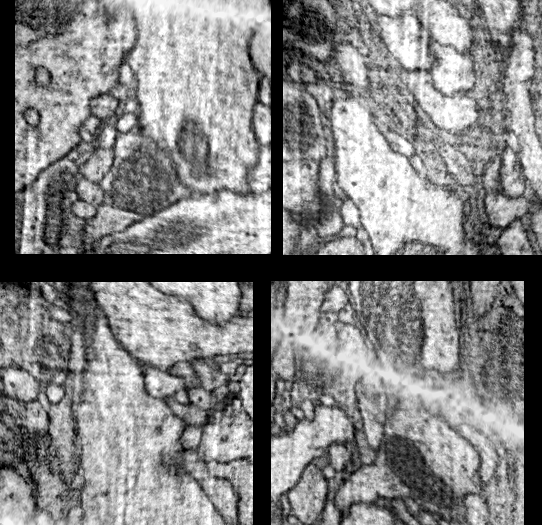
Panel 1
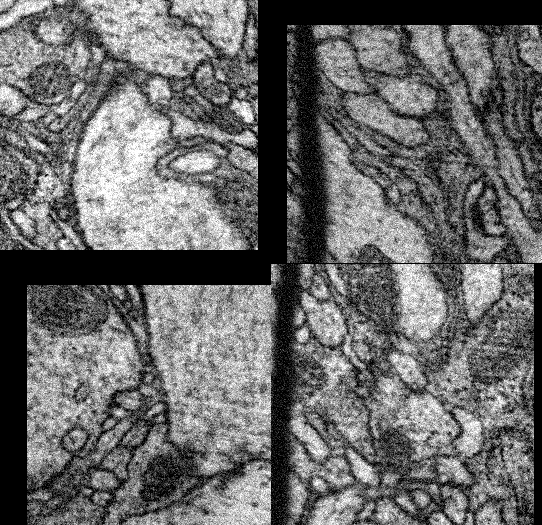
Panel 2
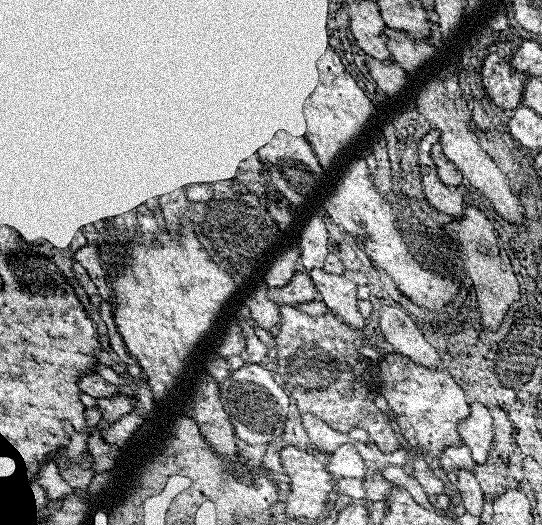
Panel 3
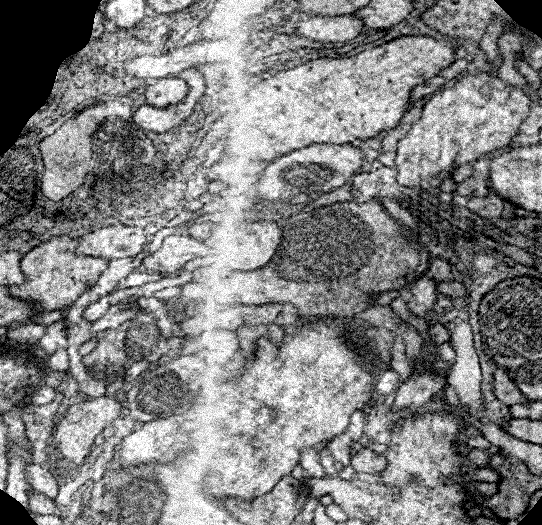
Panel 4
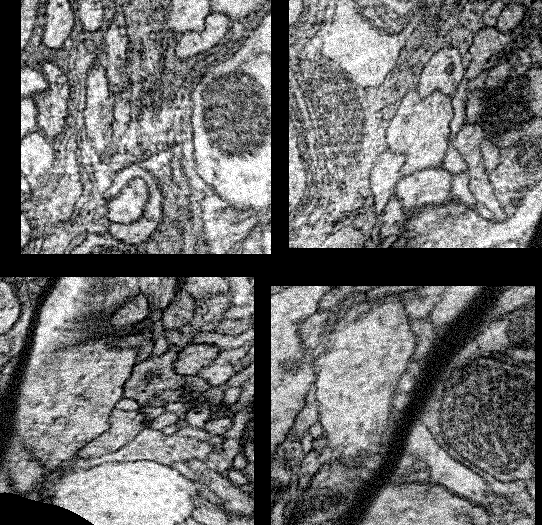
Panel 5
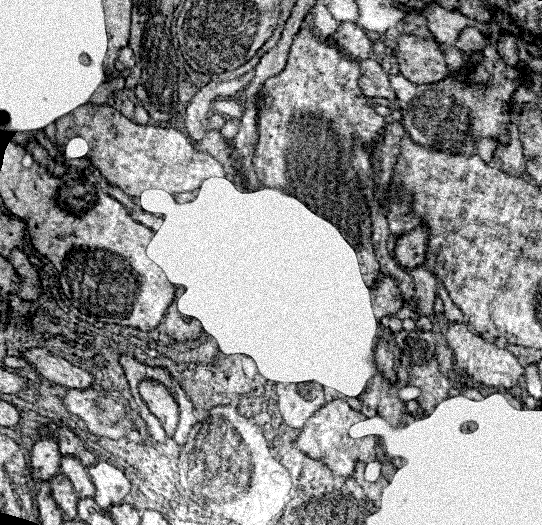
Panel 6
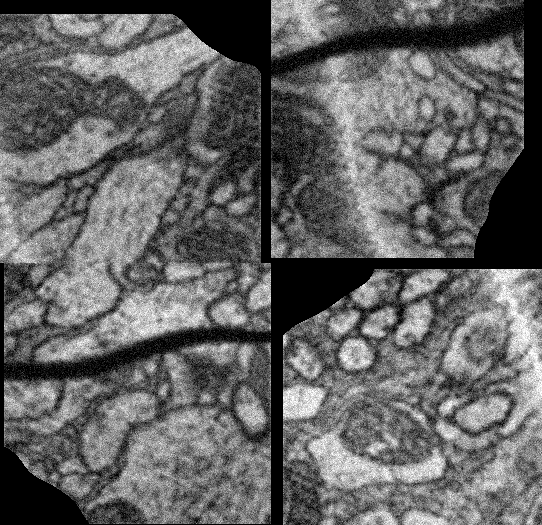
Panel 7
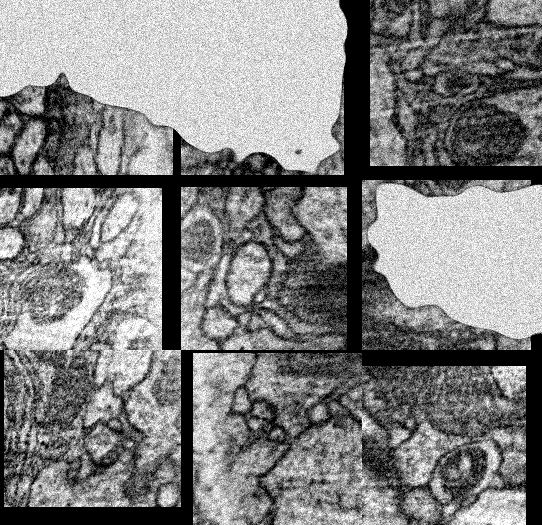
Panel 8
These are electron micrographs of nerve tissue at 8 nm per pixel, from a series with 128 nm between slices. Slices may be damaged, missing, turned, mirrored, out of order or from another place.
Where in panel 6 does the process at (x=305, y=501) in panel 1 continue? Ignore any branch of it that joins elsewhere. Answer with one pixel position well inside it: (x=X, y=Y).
(x=487, y=362)

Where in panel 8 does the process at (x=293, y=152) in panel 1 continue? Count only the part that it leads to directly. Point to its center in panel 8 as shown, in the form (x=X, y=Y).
(x=197, y=243)

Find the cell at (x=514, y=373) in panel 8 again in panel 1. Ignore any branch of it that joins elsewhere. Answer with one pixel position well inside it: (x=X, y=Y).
(x=102, y=106)

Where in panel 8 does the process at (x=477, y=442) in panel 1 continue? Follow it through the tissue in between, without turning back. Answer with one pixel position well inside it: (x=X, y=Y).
(x=106, y=405)

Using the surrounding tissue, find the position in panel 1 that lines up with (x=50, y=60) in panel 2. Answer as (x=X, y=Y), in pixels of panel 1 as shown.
(x=39, y=334)

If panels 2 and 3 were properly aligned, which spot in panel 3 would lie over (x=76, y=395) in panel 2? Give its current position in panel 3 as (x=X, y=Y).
(x=51, y=385)

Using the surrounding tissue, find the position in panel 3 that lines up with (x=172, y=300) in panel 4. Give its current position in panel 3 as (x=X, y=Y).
(x=309, y=329)

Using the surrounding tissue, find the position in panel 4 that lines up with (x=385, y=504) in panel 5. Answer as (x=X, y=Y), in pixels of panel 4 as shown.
(x=400, y=325)

